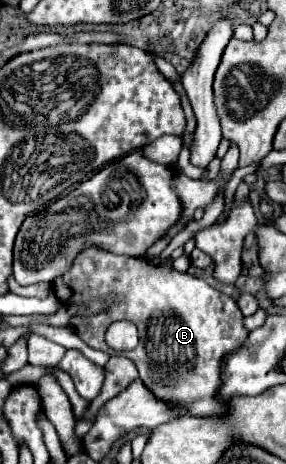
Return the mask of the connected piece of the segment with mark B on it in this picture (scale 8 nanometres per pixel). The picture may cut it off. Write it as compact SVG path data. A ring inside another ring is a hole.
M87 248L75 258L73 268L53 282L55 296L61 302L79 304L85 298L117 294L117 302L97 316L73 316L69 328L91 348L113 356L105 344L105 330L115 320L129 320L139 330L139 346L131 352L121 352L129 358L141 376L141 382L167 404L185 408L189 416L223 416L227 398L219 394L221 362L227 352L239 348L249 330L243 326L243 314L237 302L211 288L205 280L171 270L171 260L163 266L145 258L117 256L99 248Z

